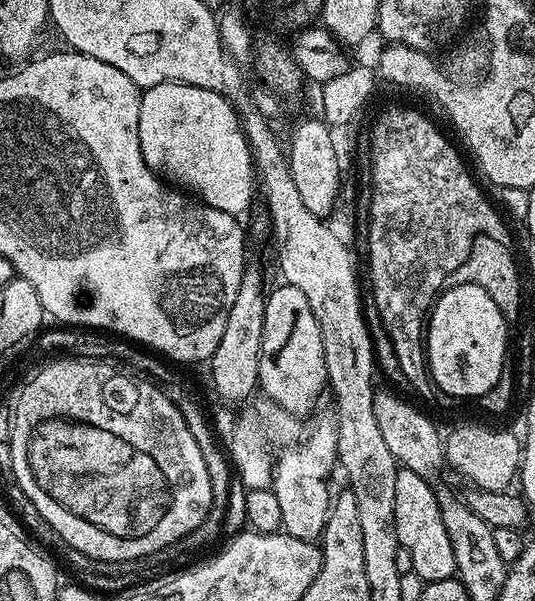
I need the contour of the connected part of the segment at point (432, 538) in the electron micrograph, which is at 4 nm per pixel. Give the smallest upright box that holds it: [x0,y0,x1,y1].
[395,468,457,584]

